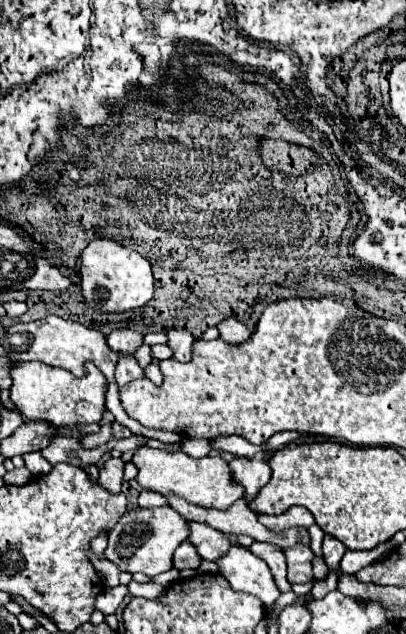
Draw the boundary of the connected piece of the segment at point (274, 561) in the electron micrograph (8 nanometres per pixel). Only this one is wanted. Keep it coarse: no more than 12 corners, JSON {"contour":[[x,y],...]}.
{"contour":[[257,543],[249,549],[263,559],[281,593],[291,591],[285,557],[275,545]]}

